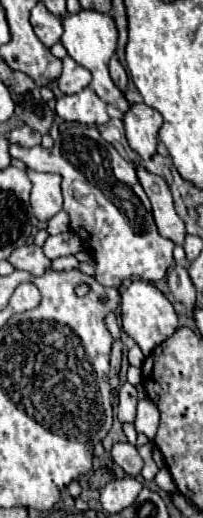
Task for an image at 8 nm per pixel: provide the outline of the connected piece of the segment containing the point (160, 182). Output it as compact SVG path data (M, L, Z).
M137 167L139 183L143 185L151 205L153 205L153 217L157 223L157 229L163 237L171 239L175 245L181 245L185 241L185 227L179 215L175 213L174 201L169 185L163 177L149 173L143 167Z

